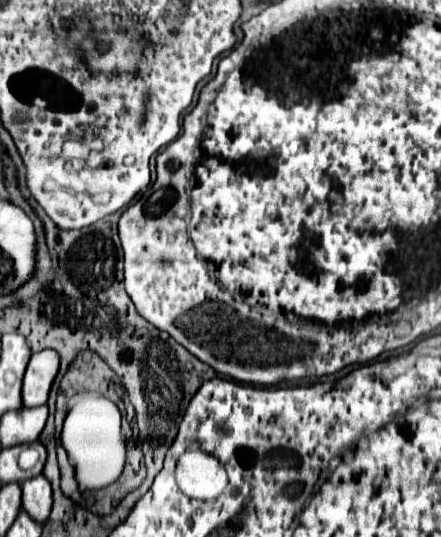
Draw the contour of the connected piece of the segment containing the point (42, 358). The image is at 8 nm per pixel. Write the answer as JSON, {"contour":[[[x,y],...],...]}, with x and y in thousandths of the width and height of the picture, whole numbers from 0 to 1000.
{"contour":[[[95,652],[86,659],[73,659],[54,696],[54,719],[50,719],[54,756],[73,760],[109,749],[109,734],[132,696],[132,685],[136,685],[132,655]]]}

